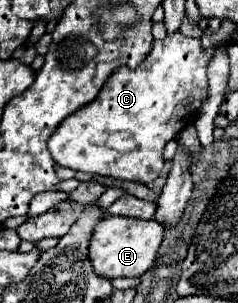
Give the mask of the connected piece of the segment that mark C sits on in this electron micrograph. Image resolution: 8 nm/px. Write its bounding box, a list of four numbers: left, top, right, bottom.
[49,33,215,183]

